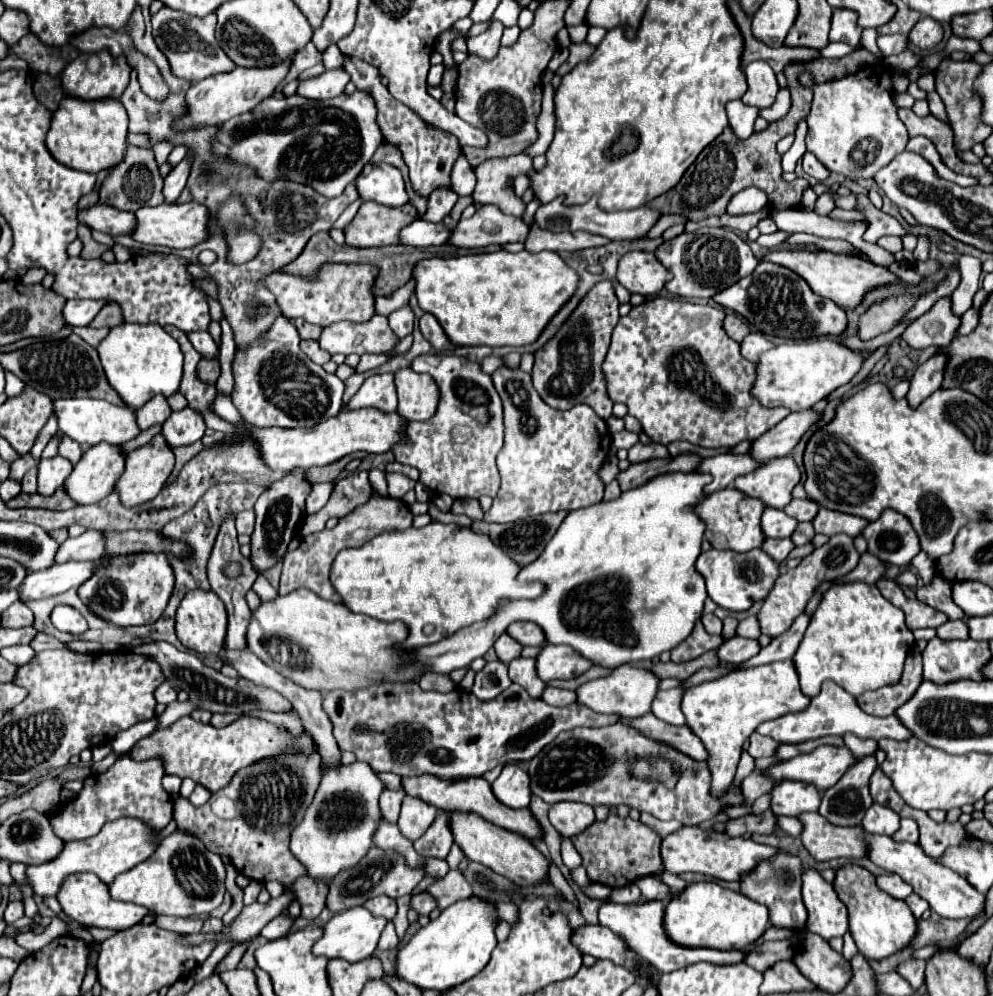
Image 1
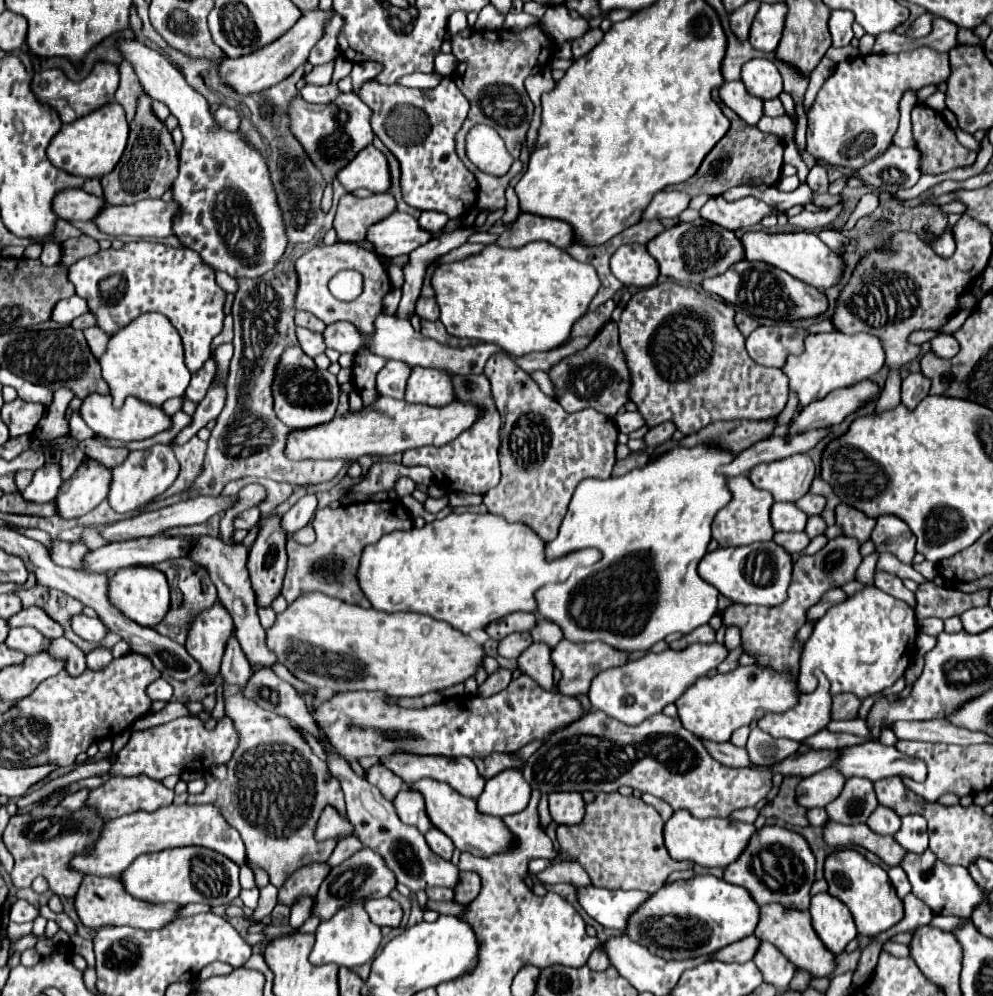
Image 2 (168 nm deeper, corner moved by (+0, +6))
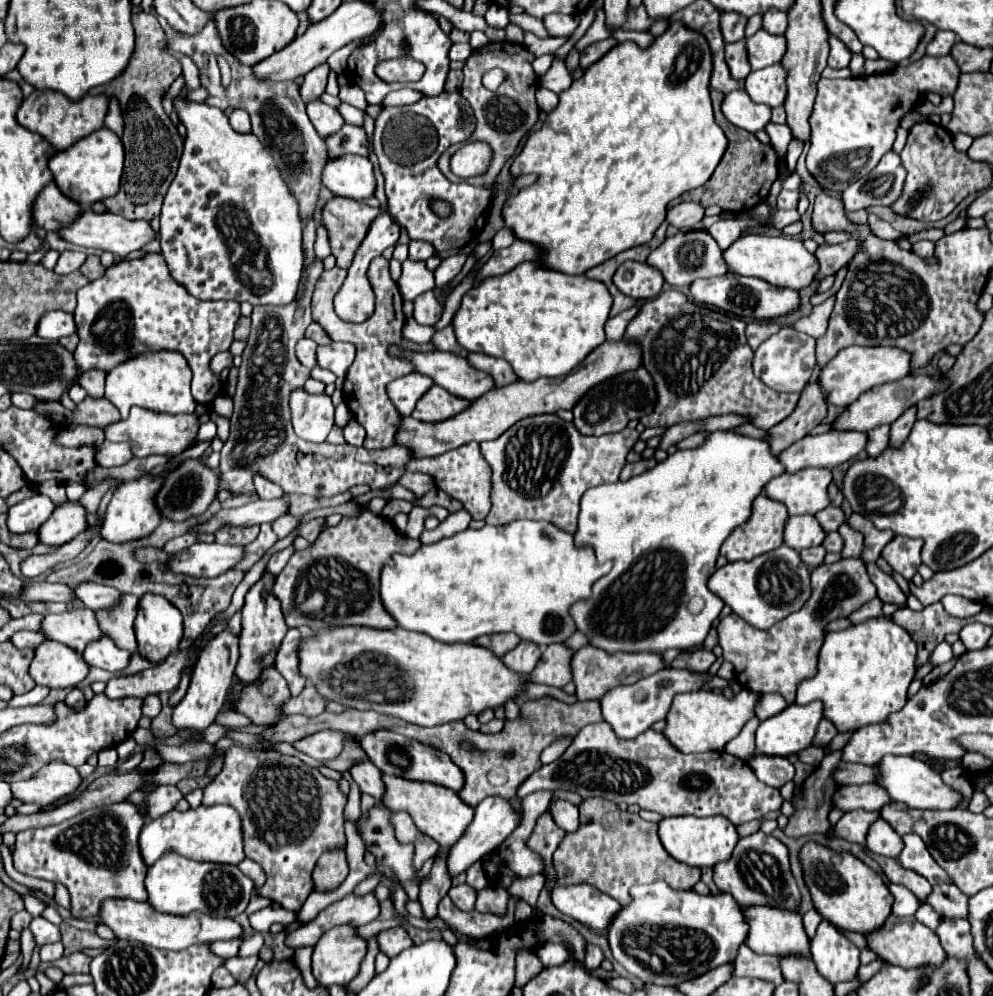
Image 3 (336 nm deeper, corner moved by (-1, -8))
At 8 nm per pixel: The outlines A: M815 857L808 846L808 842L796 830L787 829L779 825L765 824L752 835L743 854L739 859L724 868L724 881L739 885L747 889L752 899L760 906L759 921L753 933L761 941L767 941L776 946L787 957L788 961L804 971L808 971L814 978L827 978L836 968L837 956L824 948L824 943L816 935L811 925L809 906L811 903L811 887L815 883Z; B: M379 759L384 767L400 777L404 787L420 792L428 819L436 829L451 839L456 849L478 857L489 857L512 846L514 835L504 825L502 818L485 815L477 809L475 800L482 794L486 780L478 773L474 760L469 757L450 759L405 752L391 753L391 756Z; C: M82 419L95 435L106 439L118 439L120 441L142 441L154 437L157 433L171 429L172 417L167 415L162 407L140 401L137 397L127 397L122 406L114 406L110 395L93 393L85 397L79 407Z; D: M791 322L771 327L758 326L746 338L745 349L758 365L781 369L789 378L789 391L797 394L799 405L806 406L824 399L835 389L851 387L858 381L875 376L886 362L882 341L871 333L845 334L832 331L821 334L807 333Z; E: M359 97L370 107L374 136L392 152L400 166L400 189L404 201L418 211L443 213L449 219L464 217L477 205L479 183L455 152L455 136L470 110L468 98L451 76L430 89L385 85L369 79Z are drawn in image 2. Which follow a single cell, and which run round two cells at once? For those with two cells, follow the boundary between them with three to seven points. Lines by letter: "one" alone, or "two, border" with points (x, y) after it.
A: two, border (760, 906), (768, 903), (780, 903), (785, 907), (808, 910)
B: two, border (405, 786), (415, 780), (429, 777), (449, 784), (460, 794), (469, 796), (474, 800)
C: one
D: two, border (806, 331), (803, 340), (803, 350), (800, 353), (790, 354), (781, 368)
E: one

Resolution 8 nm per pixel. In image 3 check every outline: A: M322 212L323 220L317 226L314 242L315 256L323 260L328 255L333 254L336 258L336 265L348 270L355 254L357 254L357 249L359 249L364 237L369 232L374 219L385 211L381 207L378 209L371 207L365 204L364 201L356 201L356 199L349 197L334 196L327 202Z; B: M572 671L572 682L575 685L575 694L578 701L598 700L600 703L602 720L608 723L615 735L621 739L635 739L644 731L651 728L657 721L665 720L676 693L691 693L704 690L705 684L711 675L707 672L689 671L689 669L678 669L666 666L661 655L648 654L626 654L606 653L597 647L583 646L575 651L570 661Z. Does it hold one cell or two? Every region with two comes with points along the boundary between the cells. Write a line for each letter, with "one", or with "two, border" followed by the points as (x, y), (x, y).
A: two, border (322, 223), (326, 229), (332, 253)
B: two, border (664, 664), (655, 673), (643, 676), (635, 682), (609, 688), (600, 700)

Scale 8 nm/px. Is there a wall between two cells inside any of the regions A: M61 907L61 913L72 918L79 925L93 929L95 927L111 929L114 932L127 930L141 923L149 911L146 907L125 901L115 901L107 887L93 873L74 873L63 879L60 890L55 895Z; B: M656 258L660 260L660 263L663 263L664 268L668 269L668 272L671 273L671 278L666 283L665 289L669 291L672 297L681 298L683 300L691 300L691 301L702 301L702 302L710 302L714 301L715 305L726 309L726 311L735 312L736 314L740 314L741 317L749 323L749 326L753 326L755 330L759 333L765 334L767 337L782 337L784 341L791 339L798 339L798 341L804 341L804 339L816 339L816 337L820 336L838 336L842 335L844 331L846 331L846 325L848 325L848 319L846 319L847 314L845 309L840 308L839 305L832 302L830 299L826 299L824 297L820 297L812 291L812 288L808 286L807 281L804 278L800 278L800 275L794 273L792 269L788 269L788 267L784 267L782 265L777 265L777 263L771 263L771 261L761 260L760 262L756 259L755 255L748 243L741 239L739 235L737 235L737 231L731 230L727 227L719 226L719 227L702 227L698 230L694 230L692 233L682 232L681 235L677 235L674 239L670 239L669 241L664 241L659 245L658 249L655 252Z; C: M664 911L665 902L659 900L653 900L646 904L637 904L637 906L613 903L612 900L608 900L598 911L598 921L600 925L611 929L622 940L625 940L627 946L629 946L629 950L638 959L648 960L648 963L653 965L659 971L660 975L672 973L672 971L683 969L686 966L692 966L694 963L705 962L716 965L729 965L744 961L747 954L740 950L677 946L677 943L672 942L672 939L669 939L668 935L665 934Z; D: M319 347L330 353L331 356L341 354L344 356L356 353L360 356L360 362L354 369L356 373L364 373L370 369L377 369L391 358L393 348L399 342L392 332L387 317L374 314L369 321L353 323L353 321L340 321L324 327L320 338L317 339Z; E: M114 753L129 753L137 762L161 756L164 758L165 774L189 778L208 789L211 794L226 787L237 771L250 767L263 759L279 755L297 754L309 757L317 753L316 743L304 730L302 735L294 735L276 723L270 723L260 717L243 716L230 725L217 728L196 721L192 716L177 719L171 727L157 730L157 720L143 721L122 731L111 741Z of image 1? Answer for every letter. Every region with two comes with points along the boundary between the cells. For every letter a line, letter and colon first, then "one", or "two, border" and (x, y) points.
A: one
B: two, border (758, 261), (750, 274), (733, 282), (718, 292), (712, 299)
C: one
D: two, border (389, 353), (368, 352), (360, 356)
E: two, border (156, 730), (154, 729), (140, 738), (131, 747), (129, 752)

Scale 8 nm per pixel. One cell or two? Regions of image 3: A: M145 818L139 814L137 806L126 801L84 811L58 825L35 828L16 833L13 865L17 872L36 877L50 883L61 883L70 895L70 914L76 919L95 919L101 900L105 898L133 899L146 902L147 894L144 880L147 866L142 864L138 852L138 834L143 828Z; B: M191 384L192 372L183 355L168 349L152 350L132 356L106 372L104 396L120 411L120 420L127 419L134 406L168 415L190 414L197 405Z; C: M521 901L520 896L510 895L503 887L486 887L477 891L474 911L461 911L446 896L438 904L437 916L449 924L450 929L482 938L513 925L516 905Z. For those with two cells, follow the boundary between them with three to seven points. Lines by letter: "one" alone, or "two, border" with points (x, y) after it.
A: one
B: one
C: two, border (510, 895), (503, 913), (474, 910)

